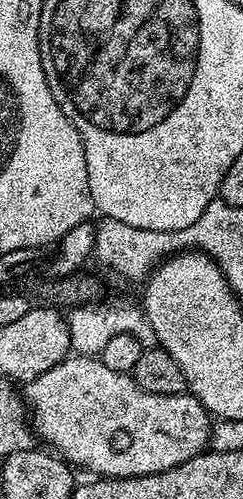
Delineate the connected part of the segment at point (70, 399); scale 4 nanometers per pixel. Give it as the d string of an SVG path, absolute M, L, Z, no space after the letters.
M71 356L56 364L56 368L48 368L44 376L25 383L24 401L33 429L41 441L43 438L47 442L47 447L57 451L67 463L79 462L91 470L91 475L103 478L131 478L171 470L203 453L210 440L211 415L193 394L146 394L129 373L106 368L98 356Z

